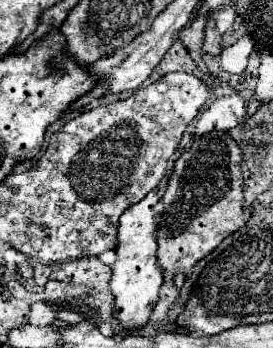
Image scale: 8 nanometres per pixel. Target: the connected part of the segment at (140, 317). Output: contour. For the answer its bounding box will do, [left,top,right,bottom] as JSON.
[110,191,164,327]

